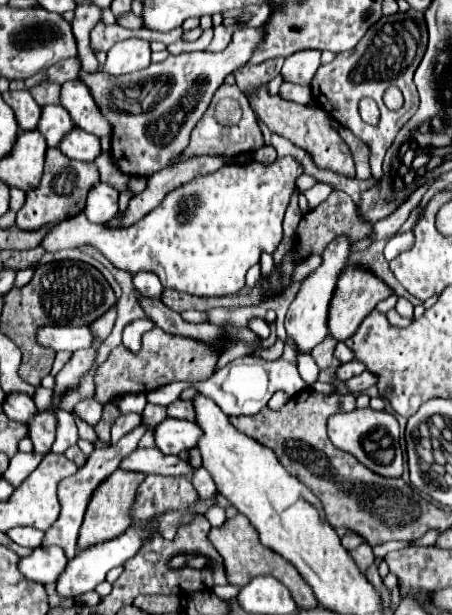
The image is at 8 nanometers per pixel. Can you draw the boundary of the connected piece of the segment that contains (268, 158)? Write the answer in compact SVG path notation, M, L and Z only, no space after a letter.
M263 146L255 152L254 159L260 163L272 163L277 157L276 151L272 146Z

